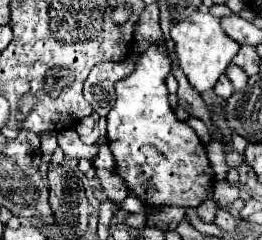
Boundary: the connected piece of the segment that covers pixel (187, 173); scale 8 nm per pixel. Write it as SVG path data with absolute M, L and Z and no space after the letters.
M151 46L147 52L141 54L141 60L137 62L135 72L129 78L119 80L115 84L117 104L107 114L107 142L115 156L115 166L117 166L115 174L119 174L125 180L131 196L139 198L143 204L153 206L157 210L161 210L161 206L197 208L209 196L207 190L213 188L215 178L213 178L213 170L211 170L205 146L201 144L199 136L185 122L179 122L169 106L167 86L165 86L165 78L169 72L171 72L171 62L161 52L159 46Z

